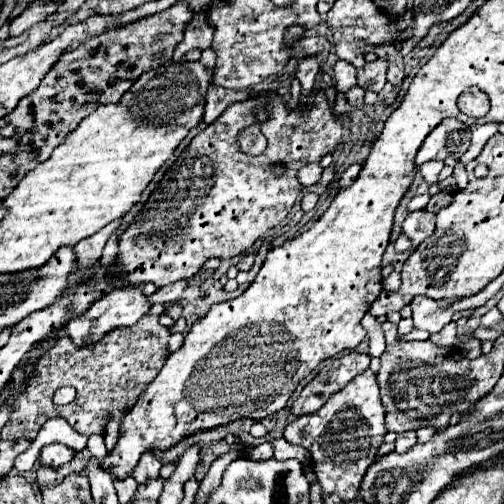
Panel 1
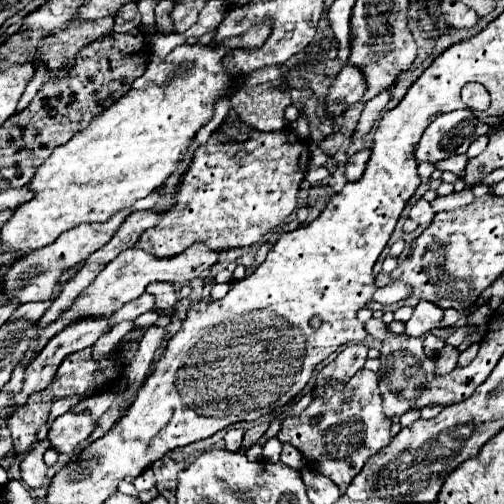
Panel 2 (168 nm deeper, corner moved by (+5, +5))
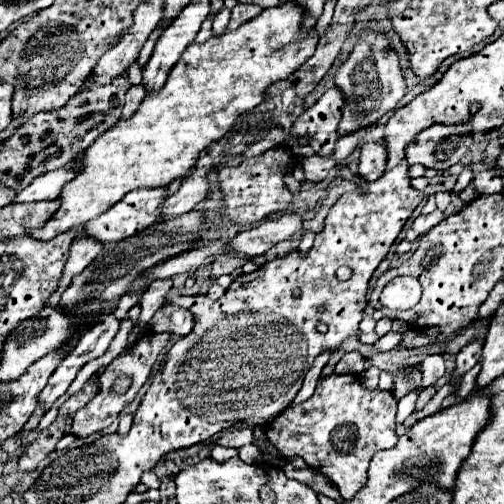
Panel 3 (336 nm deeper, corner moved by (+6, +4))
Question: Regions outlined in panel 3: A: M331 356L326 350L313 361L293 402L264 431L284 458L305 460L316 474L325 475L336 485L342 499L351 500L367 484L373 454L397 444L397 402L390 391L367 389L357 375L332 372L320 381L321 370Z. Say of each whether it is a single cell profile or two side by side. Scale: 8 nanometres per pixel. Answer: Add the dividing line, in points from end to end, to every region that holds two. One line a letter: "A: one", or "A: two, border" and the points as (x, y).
A: two, border (320, 381), (309, 398), (290, 406)

